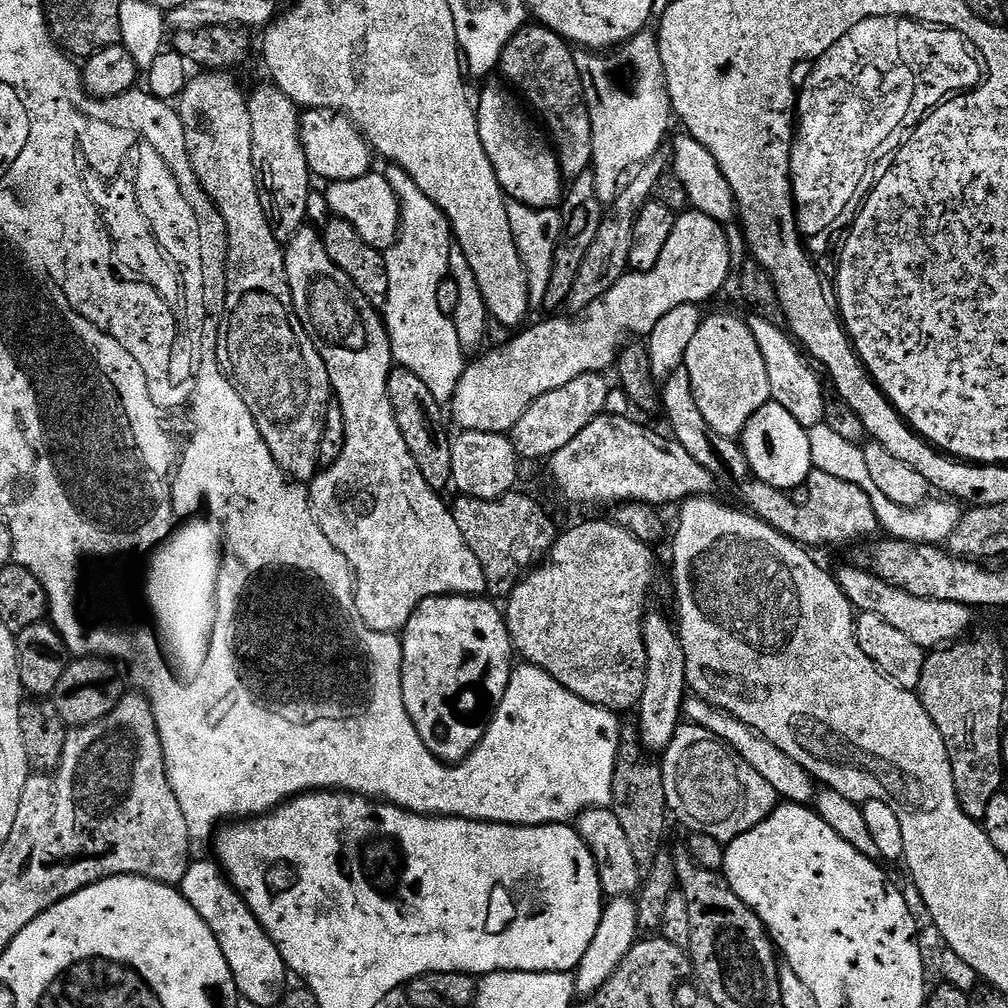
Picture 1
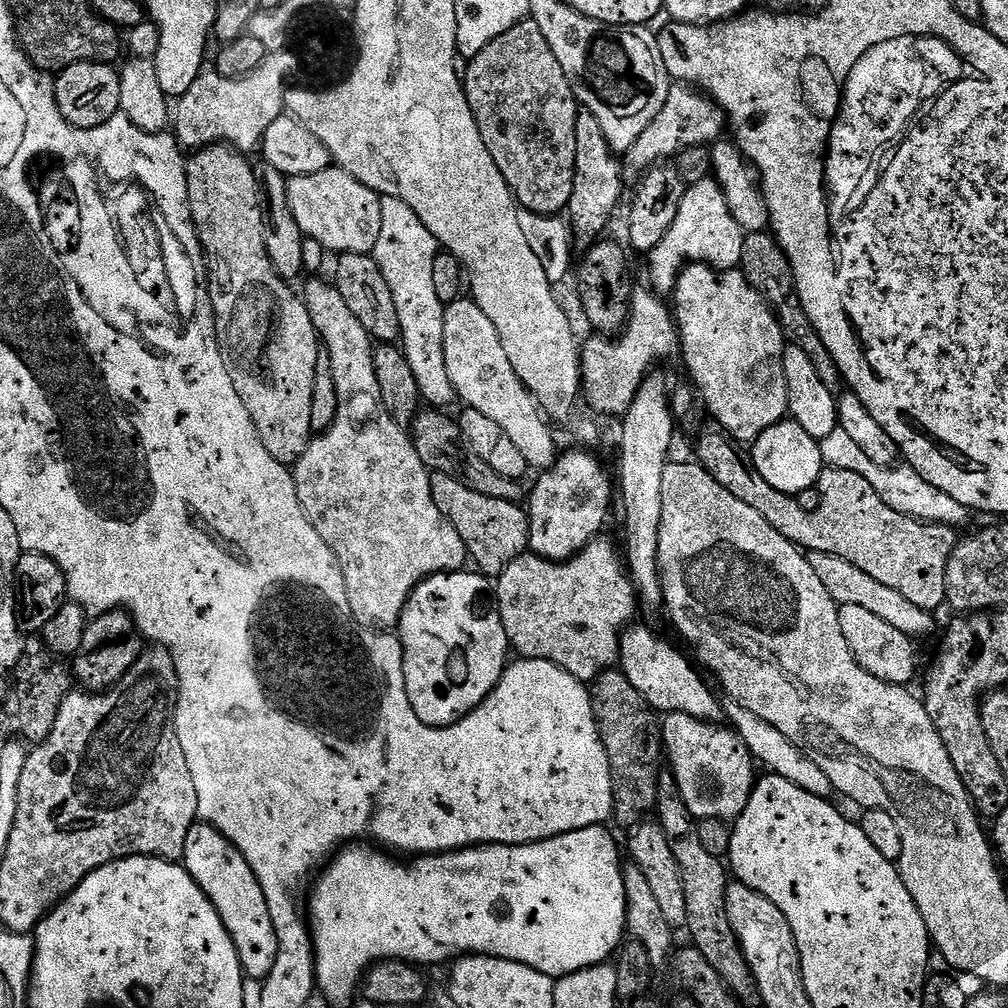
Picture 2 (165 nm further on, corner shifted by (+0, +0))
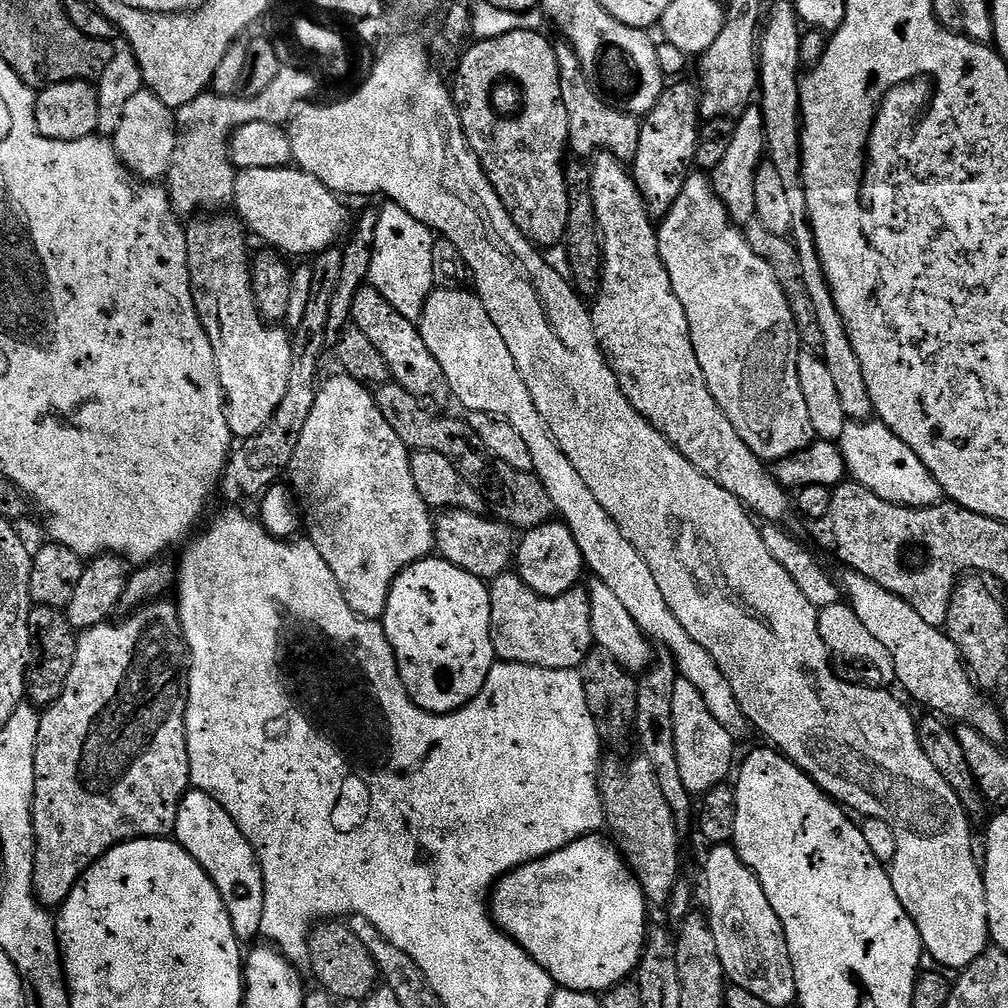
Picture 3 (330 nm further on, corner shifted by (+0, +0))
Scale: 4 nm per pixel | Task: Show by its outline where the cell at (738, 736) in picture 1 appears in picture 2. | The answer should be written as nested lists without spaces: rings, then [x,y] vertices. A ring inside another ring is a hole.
[[[629,626],[620,633],[620,658],[618,661],[619,671],[624,673],[624,677],[630,682],[630,686],[634,686],[634,690],[638,690],[638,694],[642,694],[642,698],[657,713],[667,714],[677,712],[678,714],[688,714],[690,718],[698,720],[707,720],[716,722],[722,716],[721,701],[716,701],[711,690],[698,673],[692,669],[693,661],[683,656],[678,649],[672,644],[667,644],[664,640],[659,640],[654,633],[646,628],[636,628],[637,626]]]

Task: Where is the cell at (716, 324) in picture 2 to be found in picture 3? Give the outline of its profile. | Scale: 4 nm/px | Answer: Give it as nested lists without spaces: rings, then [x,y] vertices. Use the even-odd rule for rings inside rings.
[[[689,175],[682,194],[678,194],[678,200],[674,202],[674,206],[670,206],[670,210],[659,221],[656,237],[658,238],[660,257],[666,266],[666,274],[670,274],[670,286],[674,286],[674,294],[678,294],[678,302],[682,302],[682,310],[686,310],[686,322],[690,326],[694,354],[698,354],[698,366],[702,366],[706,386],[710,386],[710,394],[714,394],[714,402],[718,402],[718,406],[722,406],[726,418],[730,418],[730,426],[734,426],[734,430],[738,430],[738,438],[742,438],[742,442],[746,442],[746,446],[750,446],[750,450],[754,450],[758,459],[765,462],[784,460],[785,457],[807,448],[814,439],[814,433],[810,426],[810,414],[806,411],[806,398],[802,398],[802,382],[798,382],[798,358],[802,354],[802,345],[796,319],[794,314],[790,314],[790,302],[786,298],[778,278],[774,278],[774,270],[770,270],[768,263],[762,258],[758,258],[758,254],[754,254],[754,250],[750,250],[743,231],[729,220],[724,202],[716,197],[711,179],[707,175]]]

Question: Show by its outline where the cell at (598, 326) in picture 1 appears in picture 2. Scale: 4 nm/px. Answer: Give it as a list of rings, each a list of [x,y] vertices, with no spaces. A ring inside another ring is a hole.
[[[716,179],[687,185],[682,206],[678,206],[678,218],[674,218],[674,226],[670,226],[670,234],[666,234],[666,238],[662,238],[662,242],[658,242],[656,249],[647,257],[651,291],[664,298],[671,297],[676,291],[677,280],[689,262],[722,272],[739,269],[745,235],[742,226],[734,222],[726,194]]]

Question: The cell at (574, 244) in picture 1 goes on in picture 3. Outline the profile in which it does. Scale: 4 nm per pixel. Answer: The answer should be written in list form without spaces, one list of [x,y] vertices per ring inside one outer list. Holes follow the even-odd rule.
[[[566,42],[556,44],[558,70],[562,82],[562,102],[566,102],[566,118],[570,122],[568,147],[573,157],[595,157],[601,152],[608,152],[622,162],[630,162],[638,154],[638,138],[641,121],[621,108],[608,103],[603,96],[596,93],[591,82],[582,70],[582,62],[578,62],[578,54]]]

